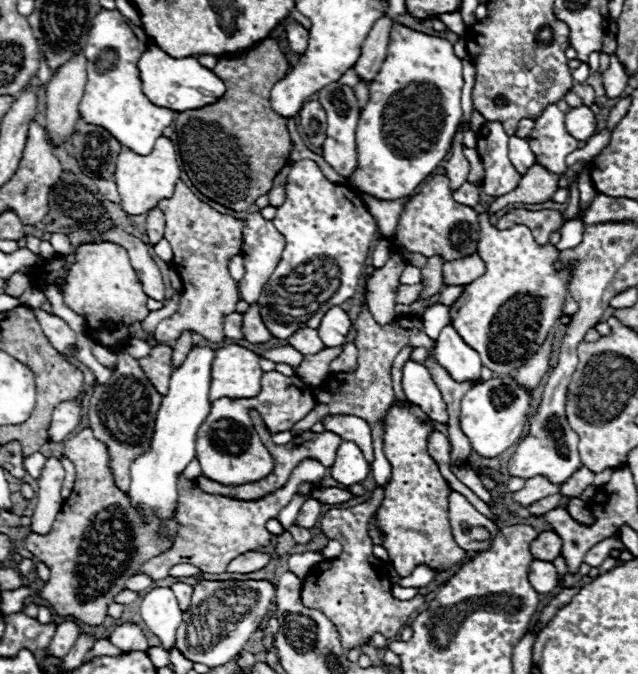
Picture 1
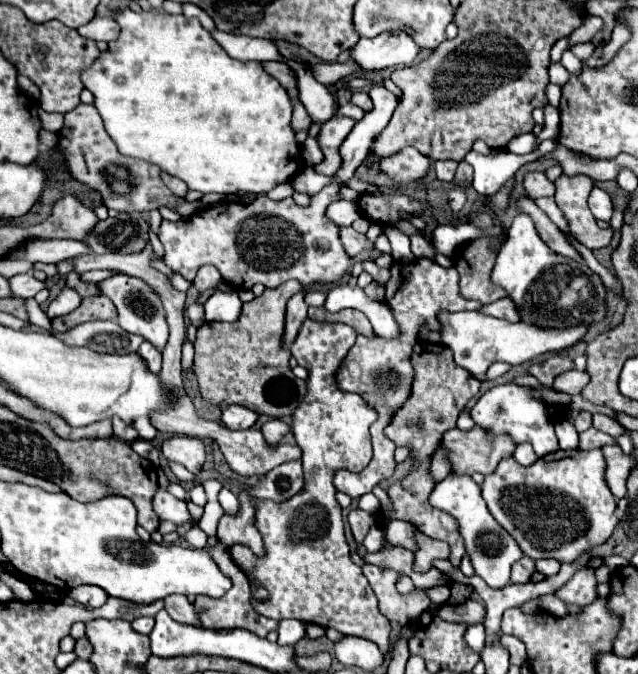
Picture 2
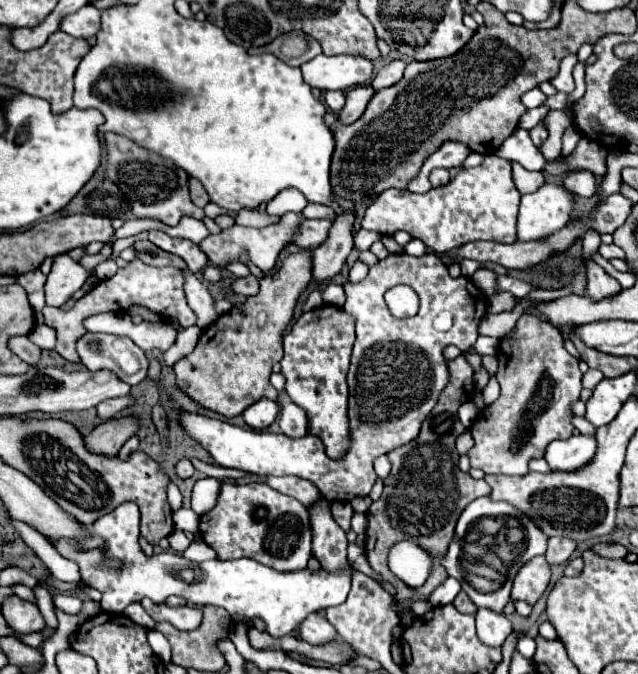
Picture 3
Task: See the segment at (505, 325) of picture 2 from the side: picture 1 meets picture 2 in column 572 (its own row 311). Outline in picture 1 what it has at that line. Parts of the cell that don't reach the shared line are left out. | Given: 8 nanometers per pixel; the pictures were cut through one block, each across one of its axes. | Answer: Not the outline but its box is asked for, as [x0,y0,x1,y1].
[318,306,350,346]

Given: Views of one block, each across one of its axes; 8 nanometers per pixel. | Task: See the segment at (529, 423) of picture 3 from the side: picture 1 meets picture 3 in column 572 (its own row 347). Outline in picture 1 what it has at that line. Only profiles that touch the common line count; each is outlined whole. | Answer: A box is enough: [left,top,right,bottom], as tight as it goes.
[318,310,434,488]

